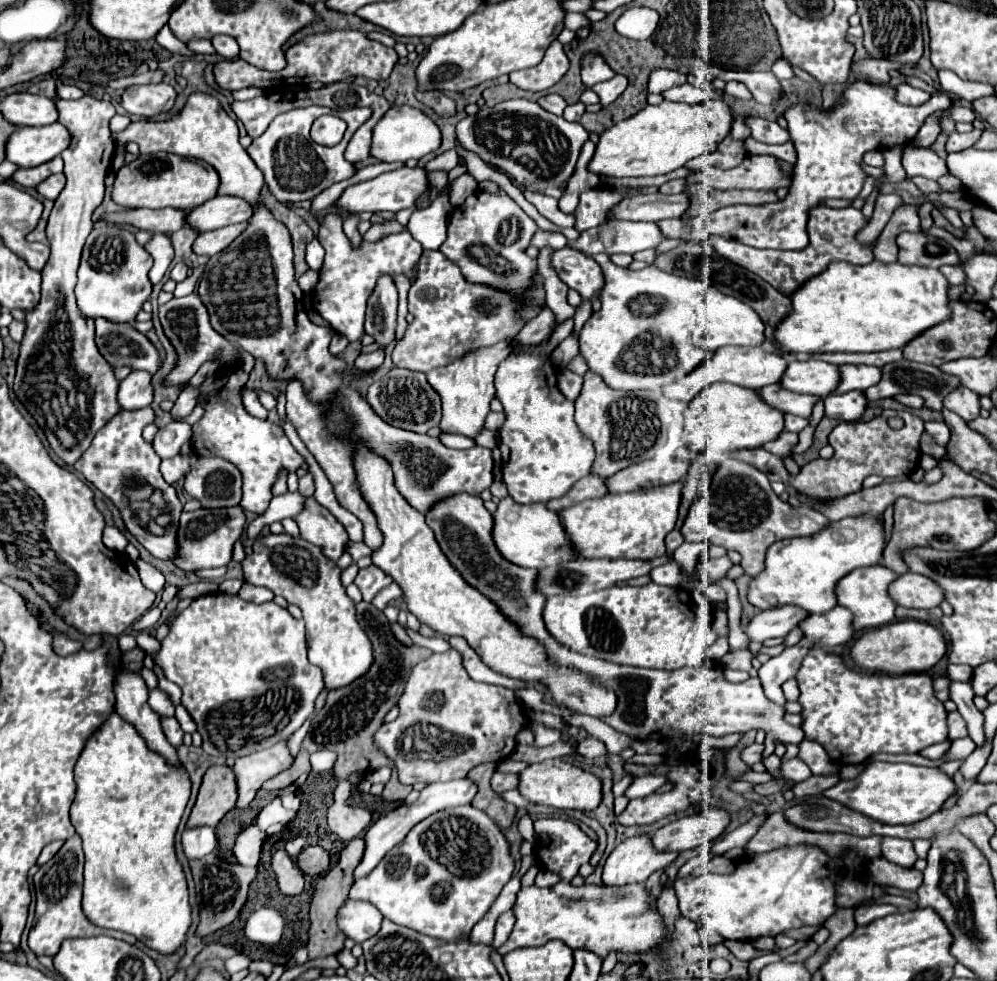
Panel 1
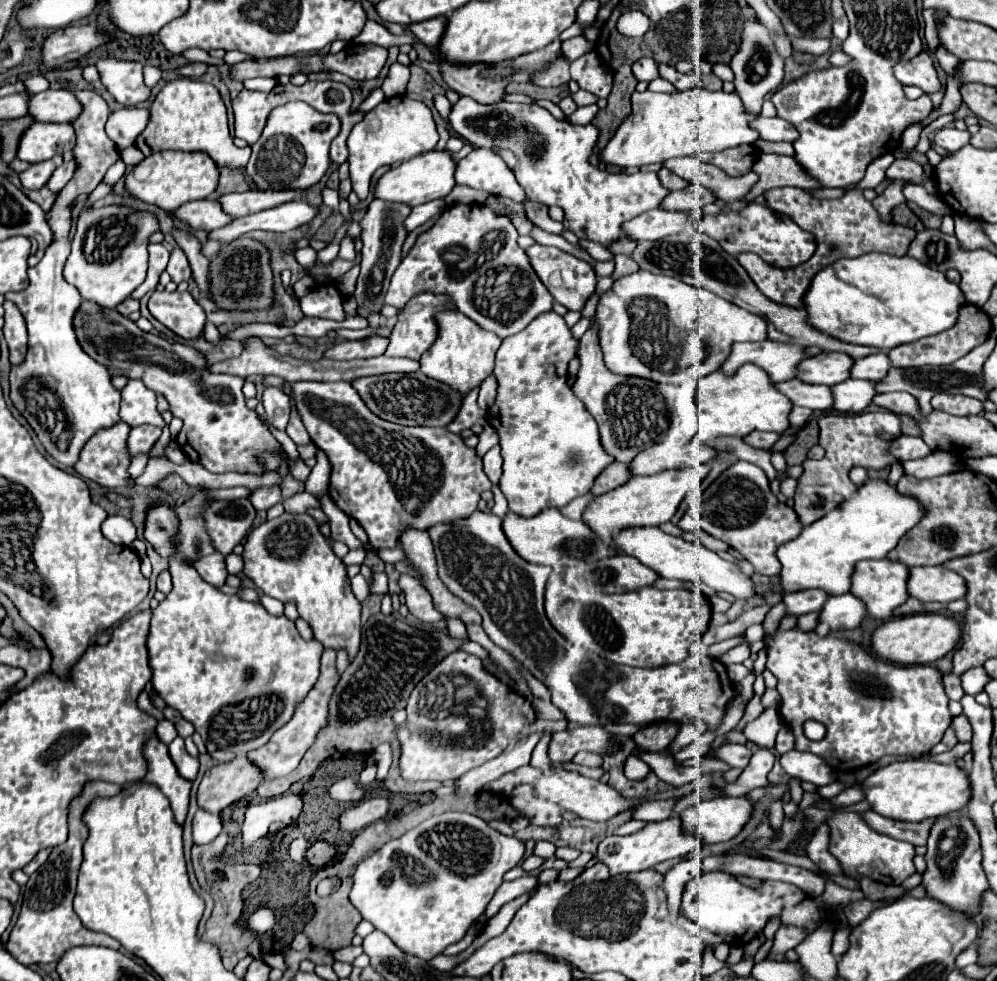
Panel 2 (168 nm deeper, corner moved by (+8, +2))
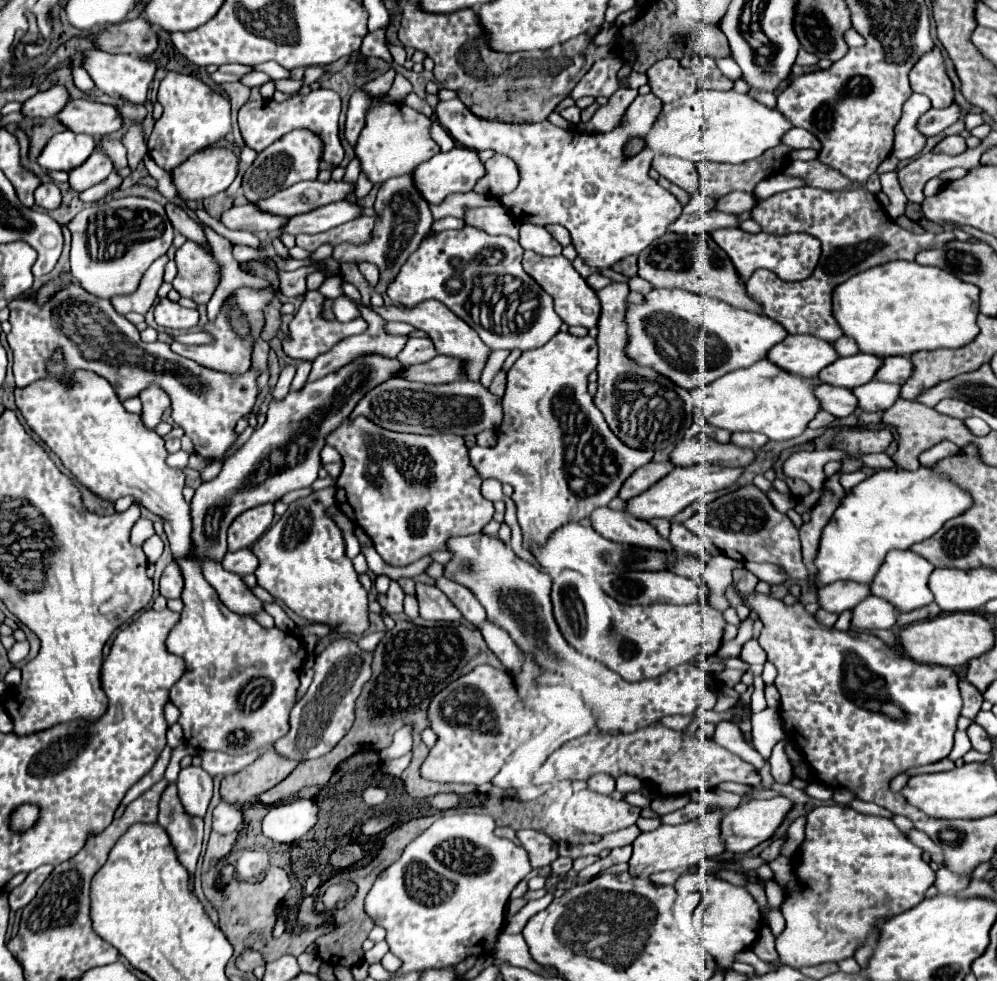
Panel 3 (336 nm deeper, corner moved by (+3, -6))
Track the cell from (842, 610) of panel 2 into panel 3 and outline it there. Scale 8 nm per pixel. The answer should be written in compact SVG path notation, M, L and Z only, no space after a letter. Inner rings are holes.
M868 596L852 610L852 628L856 630L876 630L876 628L892 628L898 620L896 608L878 596Z

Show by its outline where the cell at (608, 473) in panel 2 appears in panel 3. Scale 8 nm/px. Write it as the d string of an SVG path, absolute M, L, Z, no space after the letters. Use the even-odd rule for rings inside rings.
M650 462L650 464L646 464L646 466L638 468L638 470L624 482L624 486L622 486L622 490L620 490L618 496L628 502L630 498L634 498L634 496L646 492L648 486L656 484L660 478L664 478L666 474L670 474L674 468L676 468L676 466L674 466L672 462Z

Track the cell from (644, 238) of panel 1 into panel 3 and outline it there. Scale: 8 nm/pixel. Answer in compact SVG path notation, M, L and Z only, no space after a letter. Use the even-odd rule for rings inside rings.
M710 210L700 214L682 214L668 230L676 234L710 234L716 228L736 228L740 226L740 218L736 214Z

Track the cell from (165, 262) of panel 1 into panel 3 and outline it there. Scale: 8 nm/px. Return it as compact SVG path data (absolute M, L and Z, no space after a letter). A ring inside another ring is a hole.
M168 256L158 258L142 276L140 286L136 292L126 294L126 296L112 296L112 306L118 314L128 314L128 312L138 312L138 314L146 314L150 310L150 306L156 302L156 292L160 288L160 284L164 282L164 266L168 262Z

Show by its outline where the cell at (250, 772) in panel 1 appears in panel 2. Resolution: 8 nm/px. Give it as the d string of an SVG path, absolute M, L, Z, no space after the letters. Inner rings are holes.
M325 650L323 656L321 656L321 676L319 676L317 684L311 688L311 692L307 694L307 698L297 706L293 718L283 728L279 728L265 746L245 754L251 760L251 764L255 764L257 768L263 768L263 782L287 776L289 772L293 772L299 766L305 750L313 744L319 728L325 726L327 702L333 694L333 688L335 688L337 680L339 680L339 676L337 676L337 670L335 670L335 650Z

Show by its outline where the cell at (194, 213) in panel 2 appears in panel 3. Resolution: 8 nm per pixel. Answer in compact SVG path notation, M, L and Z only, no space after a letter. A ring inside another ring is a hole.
M256 204L232 206L222 214L222 224L230 230L248 230L254 234L278 232L288 222L288 216L272 216L270 212L260 212Z

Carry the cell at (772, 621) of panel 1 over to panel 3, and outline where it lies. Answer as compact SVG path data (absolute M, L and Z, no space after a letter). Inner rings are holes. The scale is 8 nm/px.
M848 580L848 582L836 582L824 588L818 588L818 602L828 612L840 614L844 610L854 608L868 594L870 594L870 584L856 584Z

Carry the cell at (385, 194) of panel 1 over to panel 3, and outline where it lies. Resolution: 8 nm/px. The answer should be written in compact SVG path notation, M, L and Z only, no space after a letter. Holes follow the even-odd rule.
M454 146L452 150L438 152L436 156L426 160L424 164L420 164L414 170L414 182L416 182L416 188L420 190L420 194L430 204L440 204L450 194L470 192L476 186L476 182L480 180L480 176L484 176L484 172L486 172L486 168L480 162L476 150L470 150L470 148L464 148L464 146Z

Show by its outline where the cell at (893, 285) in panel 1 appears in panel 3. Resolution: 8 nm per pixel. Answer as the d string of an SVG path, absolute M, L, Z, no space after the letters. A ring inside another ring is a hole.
M894 260L866 272L860 272L840 284L834 290L834 316L842 326L844 334L854 338L860 346L860 352L876 354L876 356L912 356L920 350L936 350L936 348L960 348L972 342L980 328L976 324L978 316L978 300L980 290L974 284L962 282L960 278L952 276L934 266L920 266L918 262L904 262Z

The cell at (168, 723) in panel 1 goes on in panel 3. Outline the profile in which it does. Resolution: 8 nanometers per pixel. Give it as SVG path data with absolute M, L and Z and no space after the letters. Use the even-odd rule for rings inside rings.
M188 766L180 770L178 776L178 798L188 816L204 818L208 804L212 800L212 778L196 766Z

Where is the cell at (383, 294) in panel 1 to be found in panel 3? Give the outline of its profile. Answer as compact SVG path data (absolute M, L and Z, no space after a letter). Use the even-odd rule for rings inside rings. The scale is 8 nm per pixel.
M412 172L404 174L404 176L394 176L392 180L386 180L380 190L378 190L378 198L376 198L376 216L380 218L374 232L372 232L372 244L364 244L364 246L354 246L354 244L340 244L334 248L332 256L336 260L352 260L352 258L362 258L368 262L374 262L380 268L380 284L376 286L376 292L384 294L386 292L386 284L390 280L394 280L394 276L398 274L400 266L408 260L408 256L420 246L420 242L424 240L426 232L430 232L432 228L432 214L430 214L430 204L420 196L420 192L416 192L416 186L412 184Z

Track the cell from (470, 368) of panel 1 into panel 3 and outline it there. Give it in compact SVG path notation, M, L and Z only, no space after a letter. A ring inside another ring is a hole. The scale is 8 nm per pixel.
M426 300L426 302L422 302L416 308L380 306L380 308L372 308L372 310L378 312L384 320L406 322L406 324L416 326L418 330L424 330L432 338L438 354L462 358L466 362L466 378L468 380L480 380L480 372L482 372L488 356L492 354L492 350L486 348L486 344L480 340L480 336L476 336L476 332L472 332L472 328L468 328L468 324L464 324L464 320L460 320L456 314L448 312L448 308L444 308L444 304L440 304L436 300Z

